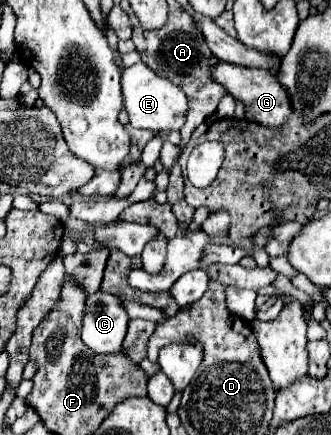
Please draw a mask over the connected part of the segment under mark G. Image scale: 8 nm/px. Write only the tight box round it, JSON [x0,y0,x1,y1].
[214,62,292,128]

